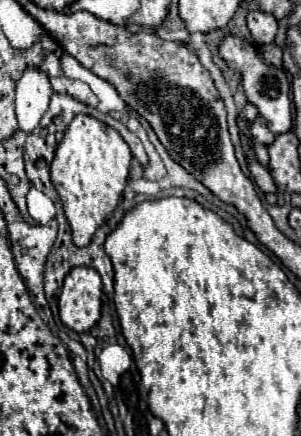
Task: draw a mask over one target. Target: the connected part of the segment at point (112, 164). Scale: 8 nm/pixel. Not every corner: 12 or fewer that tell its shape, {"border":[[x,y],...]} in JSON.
{"border":[[86,114],[50,162],[76,246],[118,206],[128,144]]}

